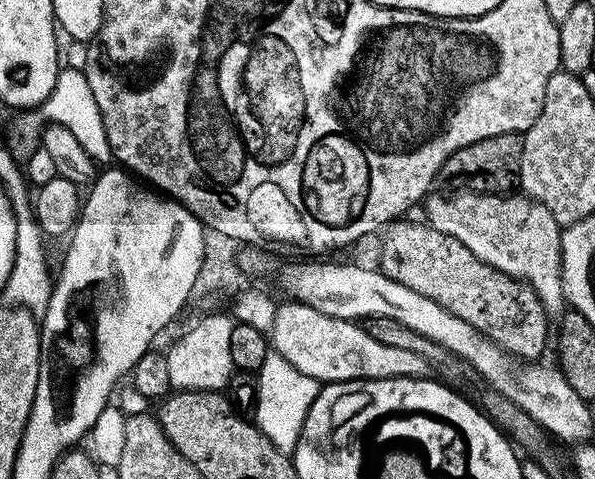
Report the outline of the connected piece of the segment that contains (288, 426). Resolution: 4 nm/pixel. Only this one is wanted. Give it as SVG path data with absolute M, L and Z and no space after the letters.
M271 350L257 371L257 402L255 405L255 425L271 440L276 450L292 455L301 435L307 412L315 400L319 383L313 377L305 376L287 360Z

